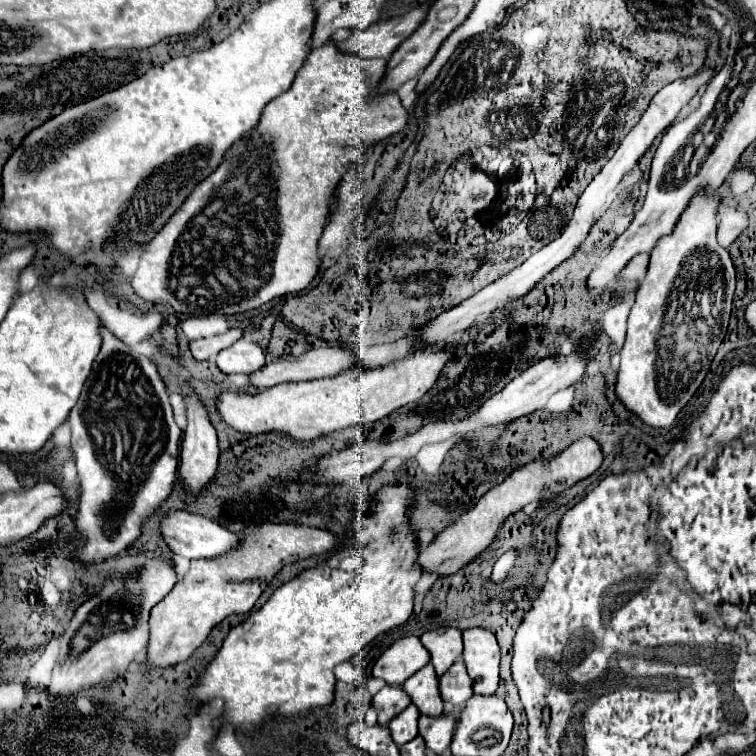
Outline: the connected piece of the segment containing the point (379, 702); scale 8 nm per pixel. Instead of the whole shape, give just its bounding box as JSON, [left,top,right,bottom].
[372,685,410,725]

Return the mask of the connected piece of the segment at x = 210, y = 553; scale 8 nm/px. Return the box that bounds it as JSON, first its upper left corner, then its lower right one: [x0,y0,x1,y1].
[162,511,242,559]

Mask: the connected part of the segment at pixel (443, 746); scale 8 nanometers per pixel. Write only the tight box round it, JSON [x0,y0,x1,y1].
[418,717,456,755]

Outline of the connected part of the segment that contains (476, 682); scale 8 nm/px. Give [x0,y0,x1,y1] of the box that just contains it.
[462,627,500,695]

